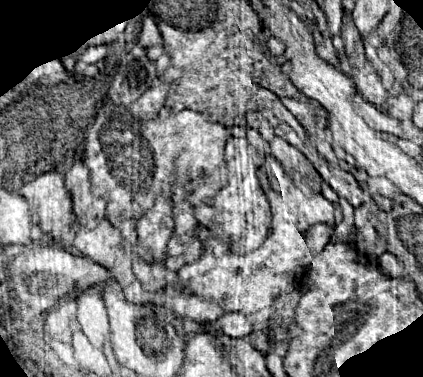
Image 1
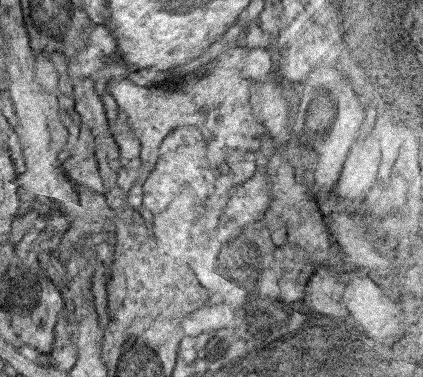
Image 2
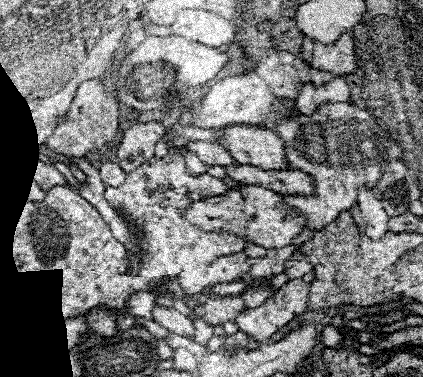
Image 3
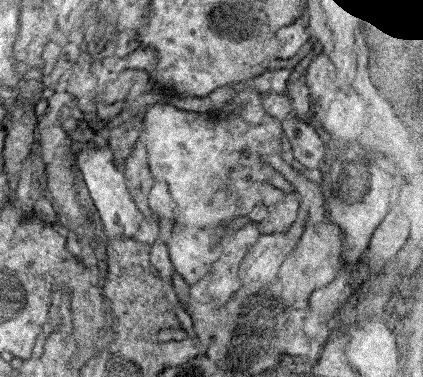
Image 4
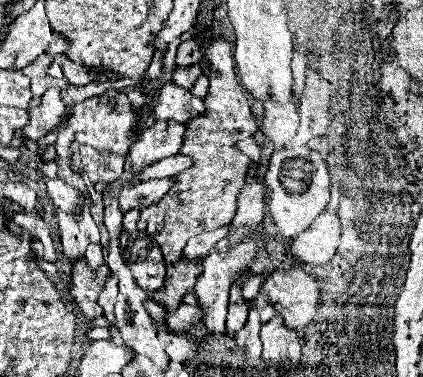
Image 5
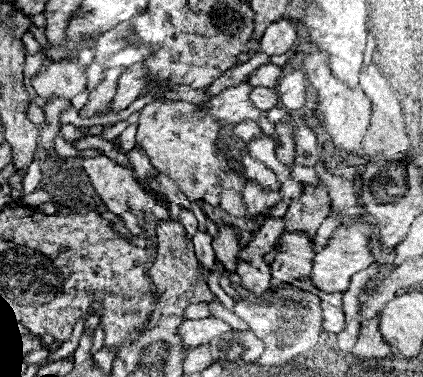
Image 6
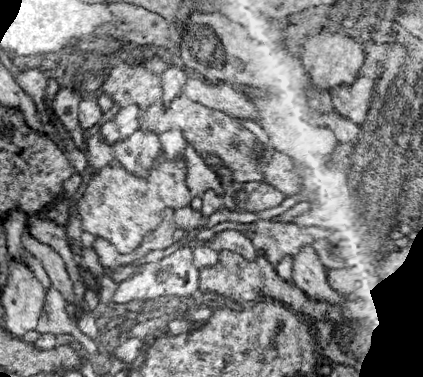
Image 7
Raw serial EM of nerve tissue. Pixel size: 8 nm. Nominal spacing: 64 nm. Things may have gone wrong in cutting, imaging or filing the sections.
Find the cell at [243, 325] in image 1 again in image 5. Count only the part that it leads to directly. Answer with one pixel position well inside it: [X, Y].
[186, 77]

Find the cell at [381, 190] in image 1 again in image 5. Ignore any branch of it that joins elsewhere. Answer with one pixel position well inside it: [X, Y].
[0, 86]

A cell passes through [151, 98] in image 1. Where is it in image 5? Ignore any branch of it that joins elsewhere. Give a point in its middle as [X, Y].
[103, 358]

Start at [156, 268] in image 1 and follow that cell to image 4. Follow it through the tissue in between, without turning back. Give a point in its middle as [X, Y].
[315, 261]

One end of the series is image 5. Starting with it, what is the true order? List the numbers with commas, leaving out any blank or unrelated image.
5, 7, 6, 4, 3, 2, 1

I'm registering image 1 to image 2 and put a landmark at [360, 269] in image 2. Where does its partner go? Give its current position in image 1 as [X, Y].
[39, 247]

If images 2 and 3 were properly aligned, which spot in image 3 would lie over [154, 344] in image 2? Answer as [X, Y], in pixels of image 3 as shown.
[396, 256]

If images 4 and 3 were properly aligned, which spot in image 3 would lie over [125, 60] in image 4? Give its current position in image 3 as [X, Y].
[146, 325]

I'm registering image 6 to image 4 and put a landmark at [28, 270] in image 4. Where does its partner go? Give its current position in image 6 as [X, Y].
[65, 254]

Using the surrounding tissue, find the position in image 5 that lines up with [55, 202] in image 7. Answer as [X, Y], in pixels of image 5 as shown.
[96, 72]

